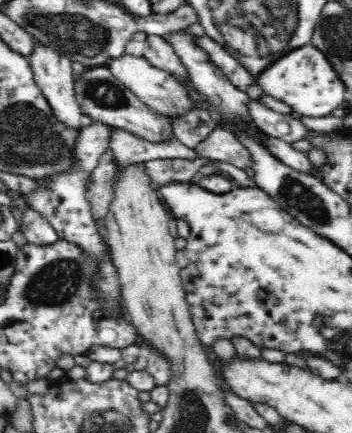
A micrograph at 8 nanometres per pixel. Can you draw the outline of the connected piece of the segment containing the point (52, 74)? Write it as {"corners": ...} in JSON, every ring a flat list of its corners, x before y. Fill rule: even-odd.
{"corners":[[38,42,38,50,28,58,30,63,33,79,40,88,41,94,46,100,47,106,51,109,54,119,66,130,73,133,80,133,86,126,87,122,75,91,75,78,71,61,68,58,59,57,51,49,44,47]]}

